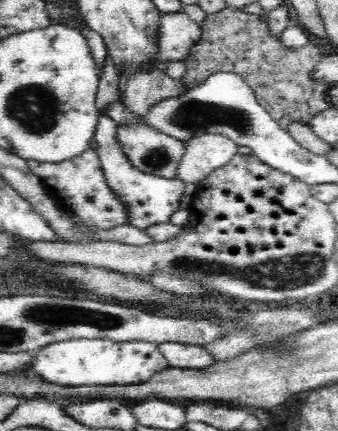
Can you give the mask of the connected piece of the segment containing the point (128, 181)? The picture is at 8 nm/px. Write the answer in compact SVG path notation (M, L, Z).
M100 113L99 122L95 131L96 151L100 158L100 166L103 169L107 184L114 192L118 201L127 205L127 218L132 227L148 229L158 223L170 222L170 216L180 209L180 199L191 187L178 178L166 179L151 173L142 173L136 169L124 155L122 146L117 140L118 124L106 114Z

